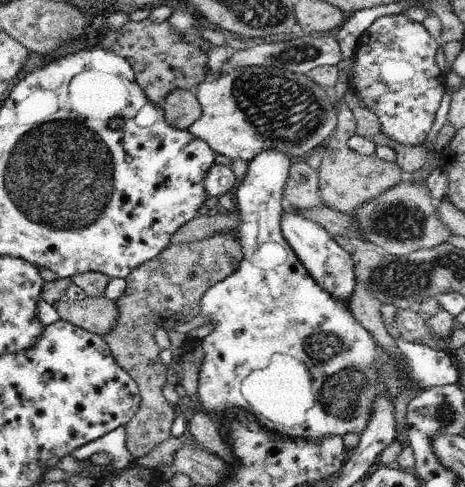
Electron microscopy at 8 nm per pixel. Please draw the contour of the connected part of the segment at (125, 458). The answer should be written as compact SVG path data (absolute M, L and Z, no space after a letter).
M124 425L117 426L96 440L90 440L90 442L78 446L69 455L76 460L85 461L93 453L101 451L108 453L114 460L118 460L118 470L126 468L128 464L133 462L134 458L125 447Z

